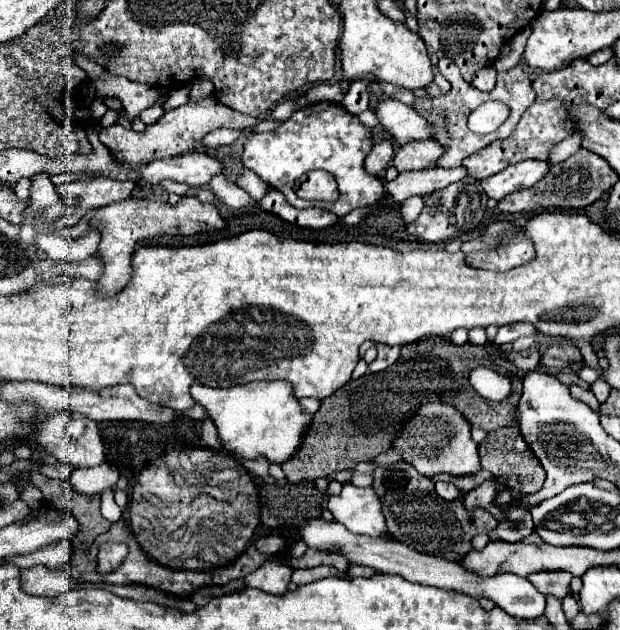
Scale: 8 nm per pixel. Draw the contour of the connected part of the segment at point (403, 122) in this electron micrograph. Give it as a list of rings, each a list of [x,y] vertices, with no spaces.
[[[385,98],[381,104],[377,104],[375,116],[399,146],[413,140],[425,140],[433,134],[429,122],[421,120],[421,116],[411,106],[399,100]]]

